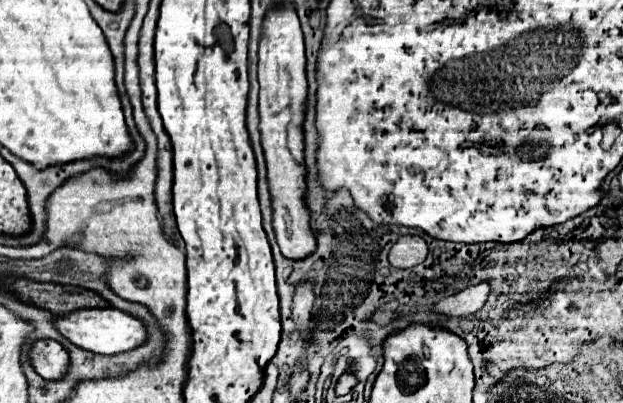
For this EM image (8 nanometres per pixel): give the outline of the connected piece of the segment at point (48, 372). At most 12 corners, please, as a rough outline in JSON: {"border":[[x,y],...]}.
{"border":[[52,339],[36,341],[30,359],[44,379],[62,379],[68,351]]}

